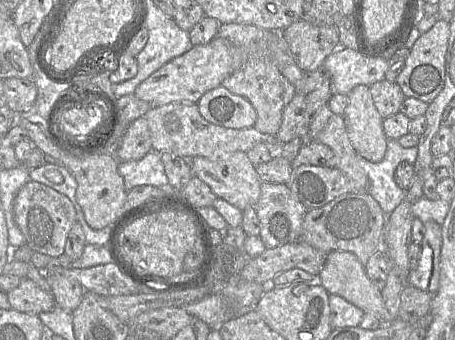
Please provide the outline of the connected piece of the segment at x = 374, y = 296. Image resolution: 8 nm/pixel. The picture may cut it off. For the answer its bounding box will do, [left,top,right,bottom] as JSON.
[319,251,391,323]

